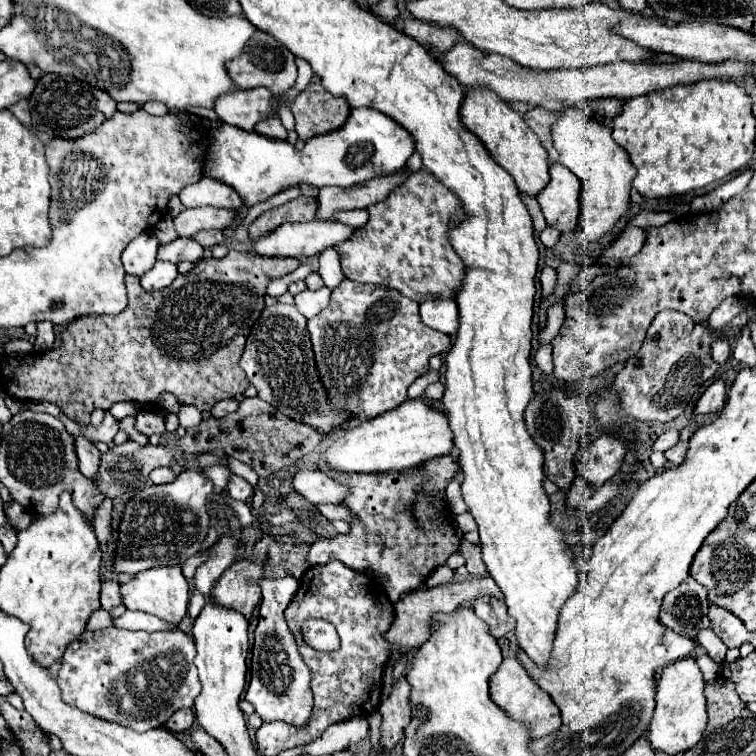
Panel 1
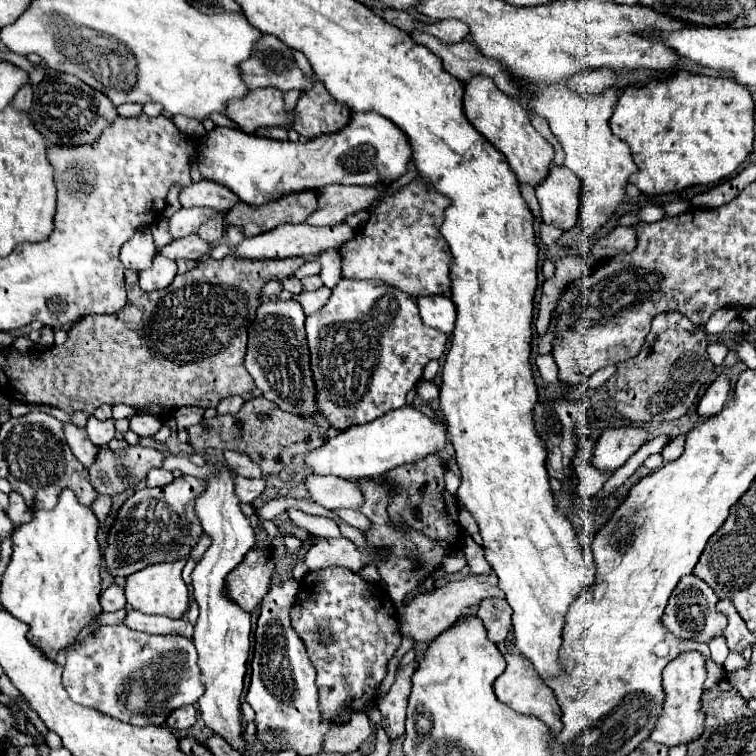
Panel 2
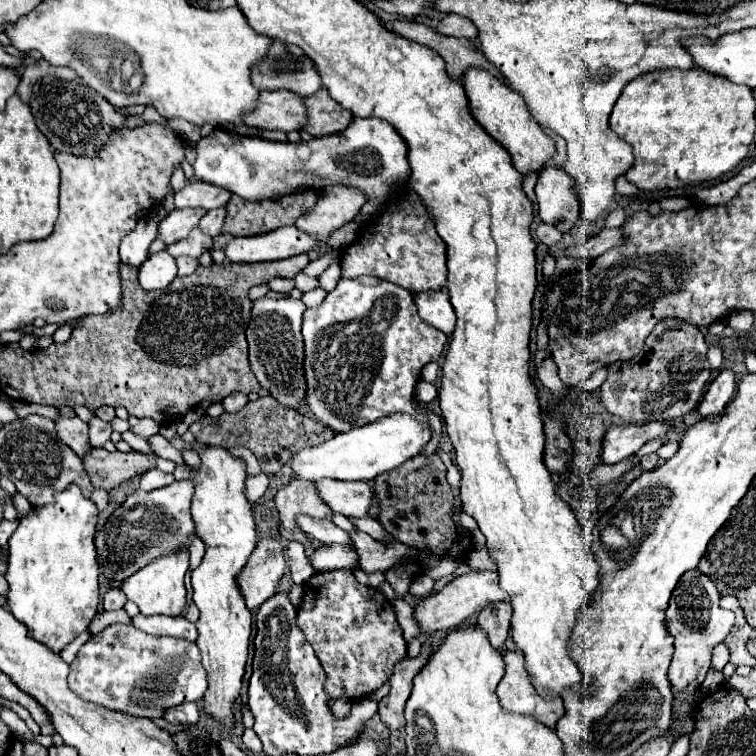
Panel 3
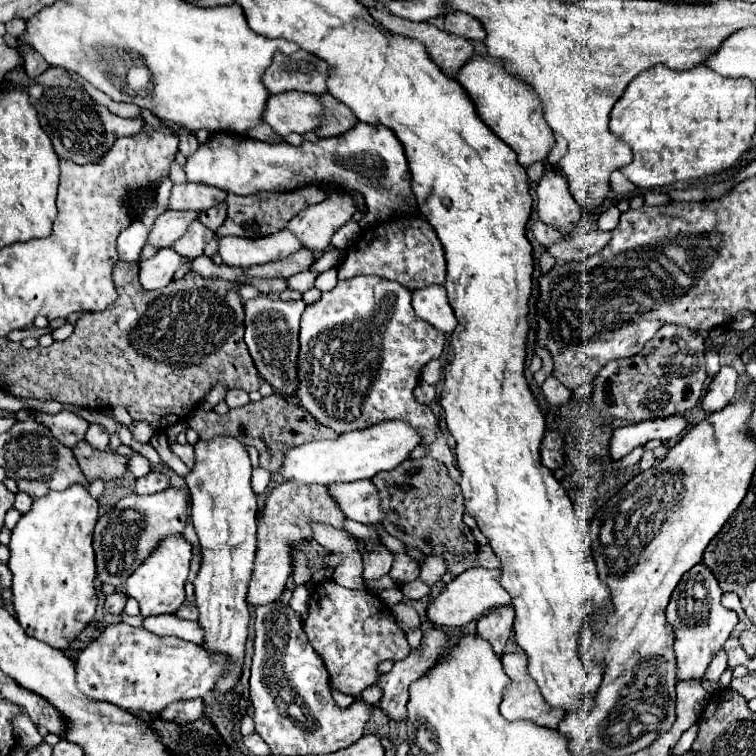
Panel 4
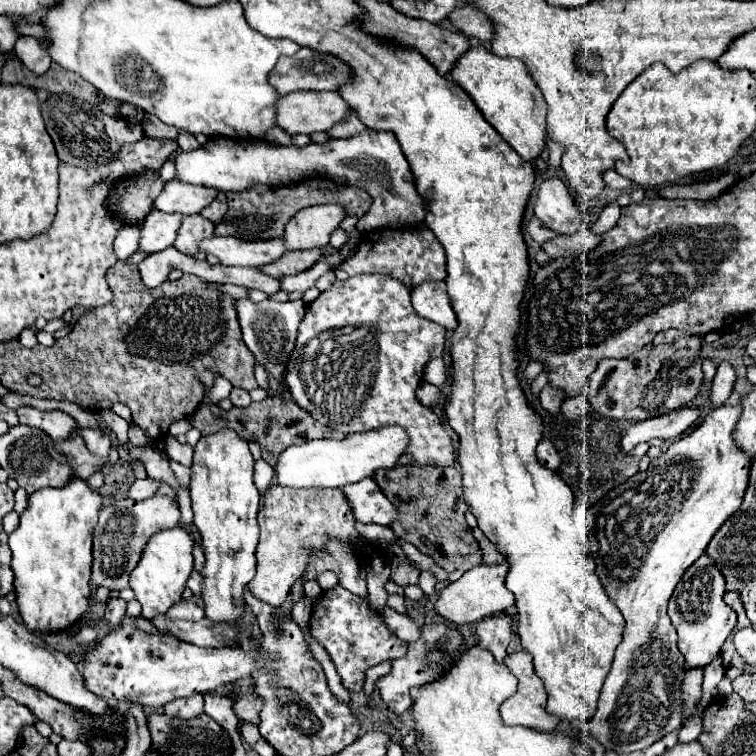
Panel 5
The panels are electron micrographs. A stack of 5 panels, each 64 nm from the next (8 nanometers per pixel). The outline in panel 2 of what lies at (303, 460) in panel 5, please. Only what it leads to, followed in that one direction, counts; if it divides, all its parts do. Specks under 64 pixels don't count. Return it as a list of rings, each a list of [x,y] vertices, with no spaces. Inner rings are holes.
[[[408,404],[406,408],[398,412],[388,412],[378,420],[336,432],[324,446],[306,454],[306,472],[332,474],[346,480],[378,478],[392,468],[412,464],[414,460],[422,460],[422,456],[438,454],[446,448],[446,442],[448,432],[442,420],[430,418]]]

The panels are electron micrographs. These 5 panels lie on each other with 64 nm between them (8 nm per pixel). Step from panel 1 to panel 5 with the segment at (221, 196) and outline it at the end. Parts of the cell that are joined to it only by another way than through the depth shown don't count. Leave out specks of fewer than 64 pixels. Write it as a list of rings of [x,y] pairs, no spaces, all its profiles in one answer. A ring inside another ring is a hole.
[[[172,180],[166,184],[166,188],[160,192],[160,196],[154,200],[154,208],[162,212],[180,212],[180,214],[198,214],[214,196],[218,190],[206,188],[206,186],[194,186],[180,180]]]

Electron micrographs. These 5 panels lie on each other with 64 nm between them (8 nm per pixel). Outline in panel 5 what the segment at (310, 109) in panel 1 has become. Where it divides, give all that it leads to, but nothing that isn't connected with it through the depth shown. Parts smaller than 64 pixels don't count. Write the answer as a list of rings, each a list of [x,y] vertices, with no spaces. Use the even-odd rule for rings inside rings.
[[[354,114],[354,116],[346,116],[346,120],[342,124],[334,124],[334,128],[326,130],[326,134],[330,138],[348,138],[348,136],[354,136],[354,134],[358,134],[362,130],[366,130],[366,126]]]

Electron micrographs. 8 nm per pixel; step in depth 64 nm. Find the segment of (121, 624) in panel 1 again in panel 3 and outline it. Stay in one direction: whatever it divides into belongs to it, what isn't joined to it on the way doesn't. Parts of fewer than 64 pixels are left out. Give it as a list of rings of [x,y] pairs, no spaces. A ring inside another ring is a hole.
[[[134,616],[132,618],[132,626],[146,632],[146,634],[154,634],[154,636],[176,636],[176,638],[184,638],[194,642],[198,638],[196,626],[192,622],[188,622],[184,616]]]

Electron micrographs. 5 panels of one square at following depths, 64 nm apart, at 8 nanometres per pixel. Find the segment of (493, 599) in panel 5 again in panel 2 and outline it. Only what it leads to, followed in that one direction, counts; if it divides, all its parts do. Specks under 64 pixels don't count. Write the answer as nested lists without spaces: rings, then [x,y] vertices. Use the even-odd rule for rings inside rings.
[[[470,574],[464,580],[448,582],[440,588],[434,588],[432,592],[420,592],[400,610],[400,636],[408,636],[414,642],[430,642],[440,632],[456,624],[462,616],[466,616],[466,610],[476,606],[484,598],[504,598],[504,592],[498,588],[494,574],[488,576]]]

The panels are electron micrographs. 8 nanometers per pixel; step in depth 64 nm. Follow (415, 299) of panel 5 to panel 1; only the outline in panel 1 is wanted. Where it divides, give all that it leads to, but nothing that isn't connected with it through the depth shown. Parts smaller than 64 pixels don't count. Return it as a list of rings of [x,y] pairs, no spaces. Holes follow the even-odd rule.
[[[426,300],[420,304],[422,322],[438,332],[454,336],[458,330],[458,306],[454,300]]]

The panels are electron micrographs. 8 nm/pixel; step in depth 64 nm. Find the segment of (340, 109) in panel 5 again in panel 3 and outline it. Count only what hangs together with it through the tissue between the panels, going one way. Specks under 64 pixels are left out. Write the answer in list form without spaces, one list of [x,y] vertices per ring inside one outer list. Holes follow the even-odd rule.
[[[262,90],[258,108],[254,108],[254,112],[246,112],[246,120],[242,120],[242,124],[258,130],[300,130],[306,124],[304,98],[288,90]]]

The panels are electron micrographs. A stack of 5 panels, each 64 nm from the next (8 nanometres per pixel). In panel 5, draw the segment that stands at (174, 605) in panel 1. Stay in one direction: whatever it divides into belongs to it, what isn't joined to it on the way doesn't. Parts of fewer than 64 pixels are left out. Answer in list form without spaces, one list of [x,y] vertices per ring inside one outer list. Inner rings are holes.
[[[182,528],[174,530],[162,530],[146,544],[142,560],[134,568],[130,576],[130,588],[134,590],[136,600],[142,604],[142,616],[148,620],[158,614],[166,614],[170,606],[182,600],[182,592],[186,586],[186,580],[194,568],[192,558],[192,536],[184,532]]]

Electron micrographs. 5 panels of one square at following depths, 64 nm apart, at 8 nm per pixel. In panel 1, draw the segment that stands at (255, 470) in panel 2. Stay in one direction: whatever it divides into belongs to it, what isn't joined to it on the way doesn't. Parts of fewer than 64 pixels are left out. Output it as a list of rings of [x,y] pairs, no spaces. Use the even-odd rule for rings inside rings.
[[[227,456],[227,461],[228,461],[228,467],[232,472],[242,478],[244,478],[247,482],[249,482],[251,485],[255,486],[257,482],[259,481],[259,476],[257,475],[250,466],[247,464],[244,464],[240,462],[239,460]]]

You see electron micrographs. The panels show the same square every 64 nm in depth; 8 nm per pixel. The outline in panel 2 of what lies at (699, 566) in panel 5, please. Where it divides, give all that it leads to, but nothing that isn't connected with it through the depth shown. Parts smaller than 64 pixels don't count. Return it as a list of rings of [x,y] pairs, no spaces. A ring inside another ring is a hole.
[[[688,574],[688,576],[684,576],[678,582],[678,586],[674,588],[674,592],[670,594],[666,612],[662,616],[662,624],[672,634],[676,634],[680,638],[690,638],[690,640],[706,644],[714,636],[720,636],[722,630],[724,630],[724,626],[726,626],[726,616],[716,612],[716,602],[718,602],[718,598],[716,598],[714,590],[706,582],[698,580],[694,574]],[[686,652],[676,660],[672,660],[662,670],[662,690],[664,690],[662,716],[658,718],[654,732],[650,734],[650,740],[660,742],[668,748],[698,740],[698,736],[704,730],[704,718],[706,718],[706,714],[702,712],[704,680],[706,680],[706,668],[704,668],[704,656],[700,652]]]

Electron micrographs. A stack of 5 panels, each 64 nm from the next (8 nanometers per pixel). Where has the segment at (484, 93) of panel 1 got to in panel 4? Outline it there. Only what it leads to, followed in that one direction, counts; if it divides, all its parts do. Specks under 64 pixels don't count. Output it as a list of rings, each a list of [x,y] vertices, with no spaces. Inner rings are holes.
[[[474,56],[460,68],[456,80],[466,88],[480,120],[516,152],[518,164],[528,168],[530,164],[544,162],[548,158],[550,150],[554,148],[554,136],[550,126],[542,118],[540,100],[526,84],[508,74],[502,64],[496,64],[496,60],[488,56]]]

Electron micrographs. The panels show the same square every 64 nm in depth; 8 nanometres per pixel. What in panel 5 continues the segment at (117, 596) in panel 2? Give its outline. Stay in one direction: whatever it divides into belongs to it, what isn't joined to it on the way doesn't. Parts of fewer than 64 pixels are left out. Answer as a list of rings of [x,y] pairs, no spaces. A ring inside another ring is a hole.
[[[108,598],[106,602],[106,620],[110,626],[118,626],[126,614],[126,602],[122,598]]]

